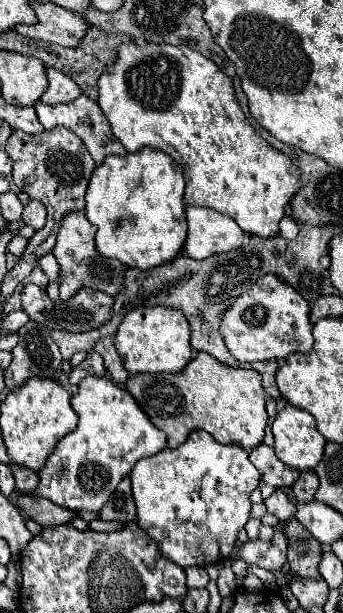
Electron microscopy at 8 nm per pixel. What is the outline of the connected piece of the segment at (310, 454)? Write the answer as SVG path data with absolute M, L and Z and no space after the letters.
M286 404L274 424L274 450L276 456L294 470L308 472L314 470L324 454L326 440L316 430L314 418L300 408L292 408Z

